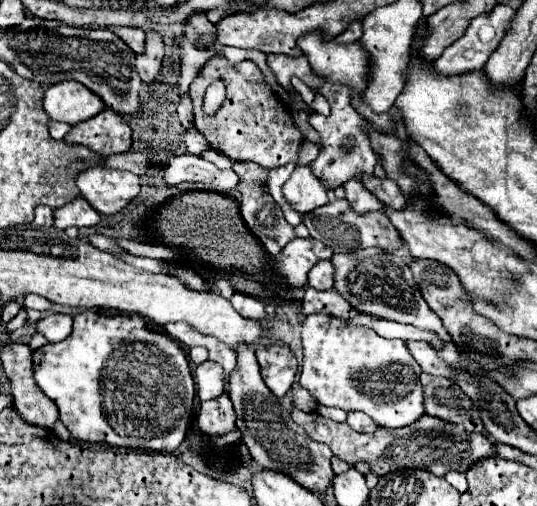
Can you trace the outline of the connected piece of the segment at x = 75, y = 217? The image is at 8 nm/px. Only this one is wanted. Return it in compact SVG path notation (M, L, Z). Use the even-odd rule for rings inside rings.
M77 196L77 200L73 200L71 204L57 208L55 210L55 228L69 228L69 226L97 226L101 220L101 216L87 204L87 200L83 196Z

